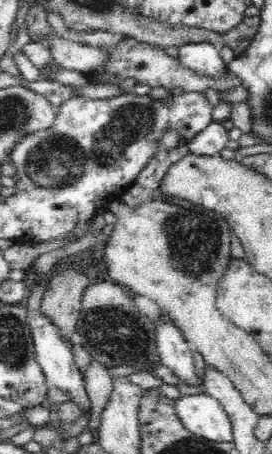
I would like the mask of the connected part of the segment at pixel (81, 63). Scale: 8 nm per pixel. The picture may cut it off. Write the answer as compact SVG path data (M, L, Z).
M47 33L45 40L49 42L51 56L57 65L67 70L82 71L88 73L92 70L102 69L108 59L108 53L99 47L93 47L81 42L74 42L58 37L57 34Z

